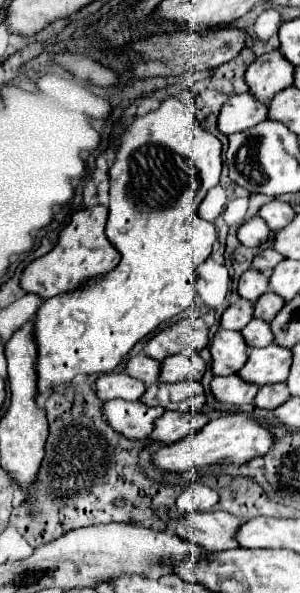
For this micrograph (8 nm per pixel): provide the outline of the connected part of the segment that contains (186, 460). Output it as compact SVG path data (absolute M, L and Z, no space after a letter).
M227 413L219 419L209 421L205 427L193 431L189 437L165 445L151 455L151 463L163 473L183 473L191 467L209 467L209 465L243 465L255 457L263 457L271 449L273 437L259 421L247 417L245 413Z

